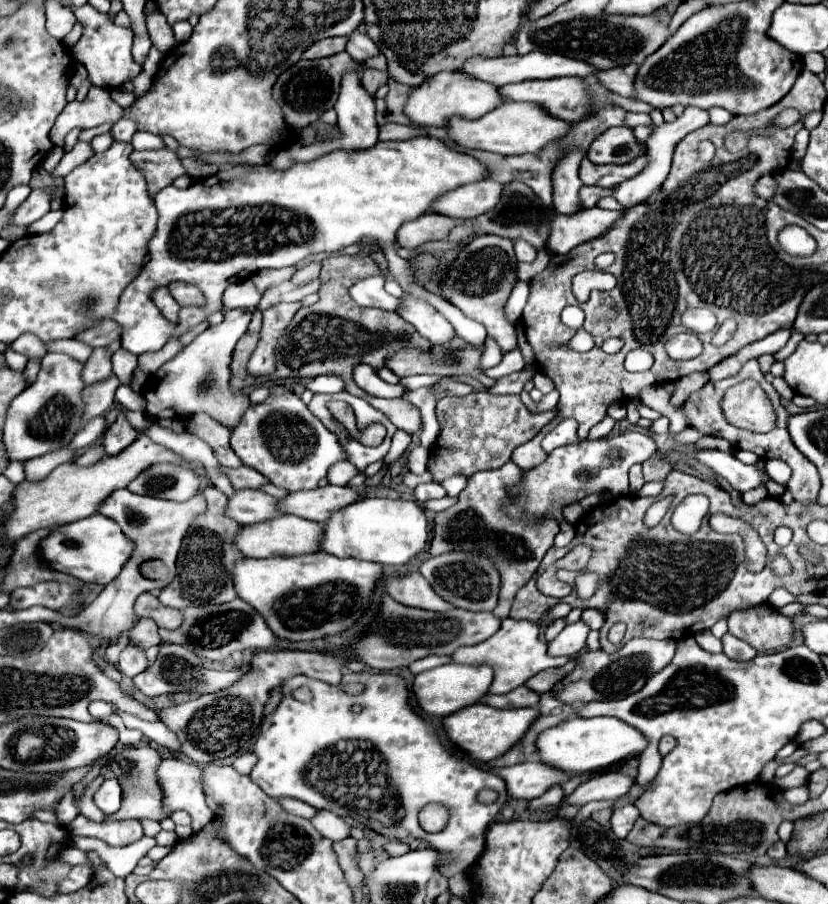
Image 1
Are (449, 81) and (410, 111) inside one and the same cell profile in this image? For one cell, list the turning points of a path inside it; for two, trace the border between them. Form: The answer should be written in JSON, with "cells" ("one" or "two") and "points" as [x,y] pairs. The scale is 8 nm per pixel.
{"cells":"one","points":[[432,95]]}

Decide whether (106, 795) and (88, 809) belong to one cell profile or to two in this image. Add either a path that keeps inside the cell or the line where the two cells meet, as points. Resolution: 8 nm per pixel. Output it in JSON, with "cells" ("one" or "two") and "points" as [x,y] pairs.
{"cells":"two","points":[[106,776],[102,786],[94,795],[94,803],[107,814]]}

